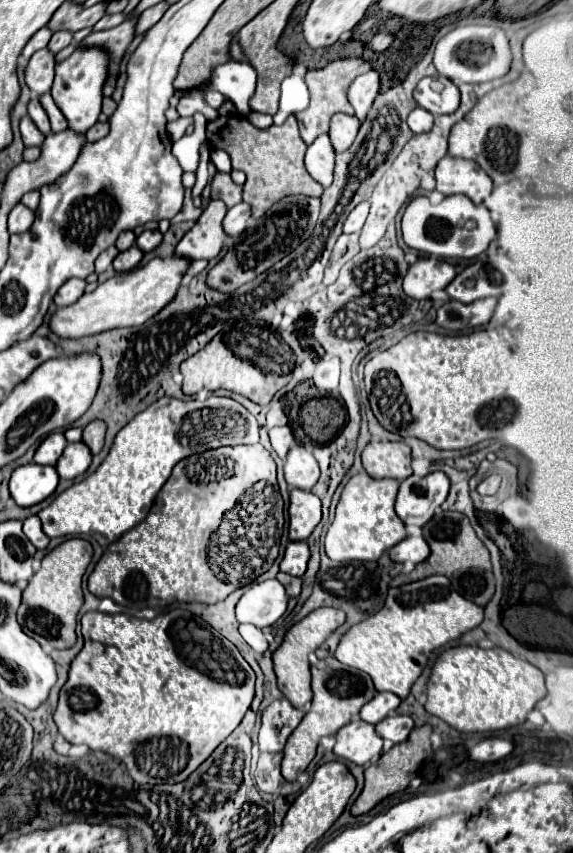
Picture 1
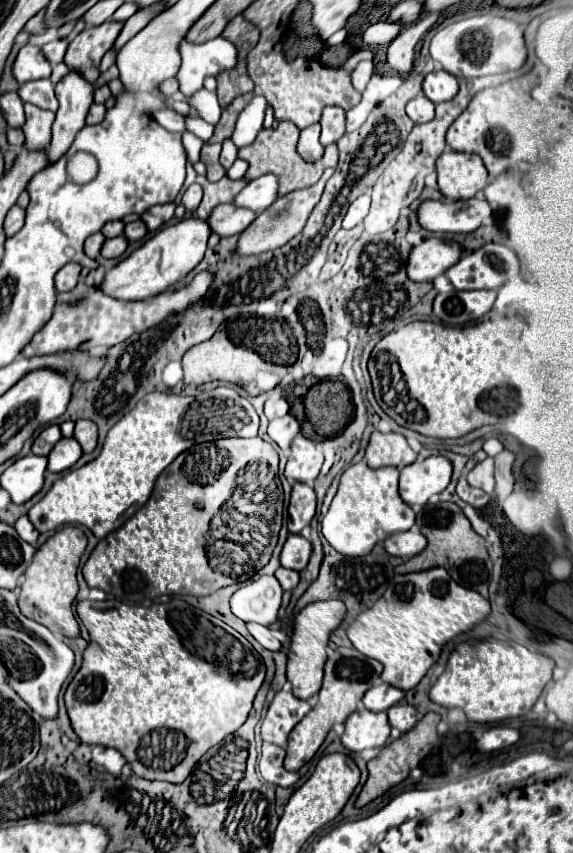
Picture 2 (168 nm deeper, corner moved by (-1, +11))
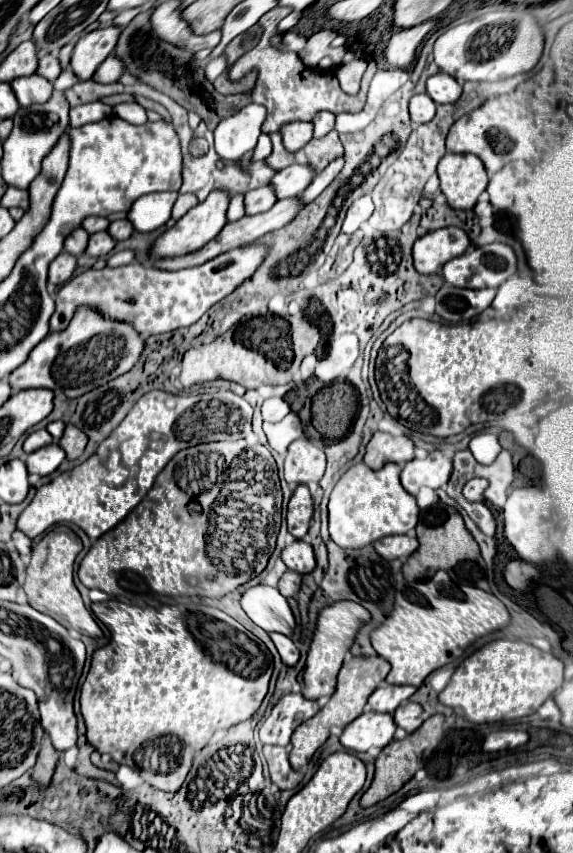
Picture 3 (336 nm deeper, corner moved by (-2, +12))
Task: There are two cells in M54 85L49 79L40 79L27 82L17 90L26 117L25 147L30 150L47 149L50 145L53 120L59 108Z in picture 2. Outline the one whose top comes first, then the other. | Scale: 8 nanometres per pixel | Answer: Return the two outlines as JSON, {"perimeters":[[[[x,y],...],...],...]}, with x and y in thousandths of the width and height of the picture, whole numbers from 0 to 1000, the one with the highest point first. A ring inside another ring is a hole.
{"perimeters":[[[[86,93],[59,94],[37,100],[30,109],[40,121],[61,122],[66,127],[98,132],[103,120],[98,116],[94,100],[96,97],[91,97]]],[[[40,121],[45,142],[40,155],[44,172],[52,176],[82,175],[91,163],[91,147],[96,132],[66,127],[61,122]]]]}

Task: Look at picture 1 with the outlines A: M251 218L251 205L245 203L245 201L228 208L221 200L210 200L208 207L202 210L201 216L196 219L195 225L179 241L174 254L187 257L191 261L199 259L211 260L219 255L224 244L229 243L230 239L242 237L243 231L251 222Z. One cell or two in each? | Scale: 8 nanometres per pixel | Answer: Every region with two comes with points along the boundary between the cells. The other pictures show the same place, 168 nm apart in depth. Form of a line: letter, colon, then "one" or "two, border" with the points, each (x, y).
A: two, border (228, 208), (222, 220), (222, 229), (230, 238)

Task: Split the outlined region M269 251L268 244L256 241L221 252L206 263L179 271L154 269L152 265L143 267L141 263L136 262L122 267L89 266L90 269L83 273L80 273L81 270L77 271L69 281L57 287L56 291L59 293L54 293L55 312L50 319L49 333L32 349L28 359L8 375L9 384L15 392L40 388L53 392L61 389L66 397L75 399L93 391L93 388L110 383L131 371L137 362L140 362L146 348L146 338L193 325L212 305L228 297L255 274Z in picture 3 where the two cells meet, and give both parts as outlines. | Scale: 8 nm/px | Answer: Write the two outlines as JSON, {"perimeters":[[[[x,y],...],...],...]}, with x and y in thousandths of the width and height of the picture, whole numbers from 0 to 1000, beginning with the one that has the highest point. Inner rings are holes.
{"perimeters":[[[[454,283],[435,284],[422,286],[422,290],[386,295],[360,308],[312,318],[269,315],[265,311],[250,313],[237,307],[213,313],[155,312],[152,318],[134,318],[120,329],[99,336],[98,341],[103,343],[94,343],[96,366],[87,374],[87,387],[108,388],[120,381],[120,375],[140,359],[162,359],[187,372],[229,377],[234,387],[243,388],[253,396],[302,389],[316,383],[332,383],[351,374],[370,358],[398,348],[445,321],[469,294],[468,286]]],[[[140,359],[108,388],[86,387],[49,421],[14,440],[14,445],[26,460],[106,456],[115,465],[131,468],[229,435],[244,424],[253,408],[253,394],[234,387],[229,377],[187,372],[162,359]]]]}

